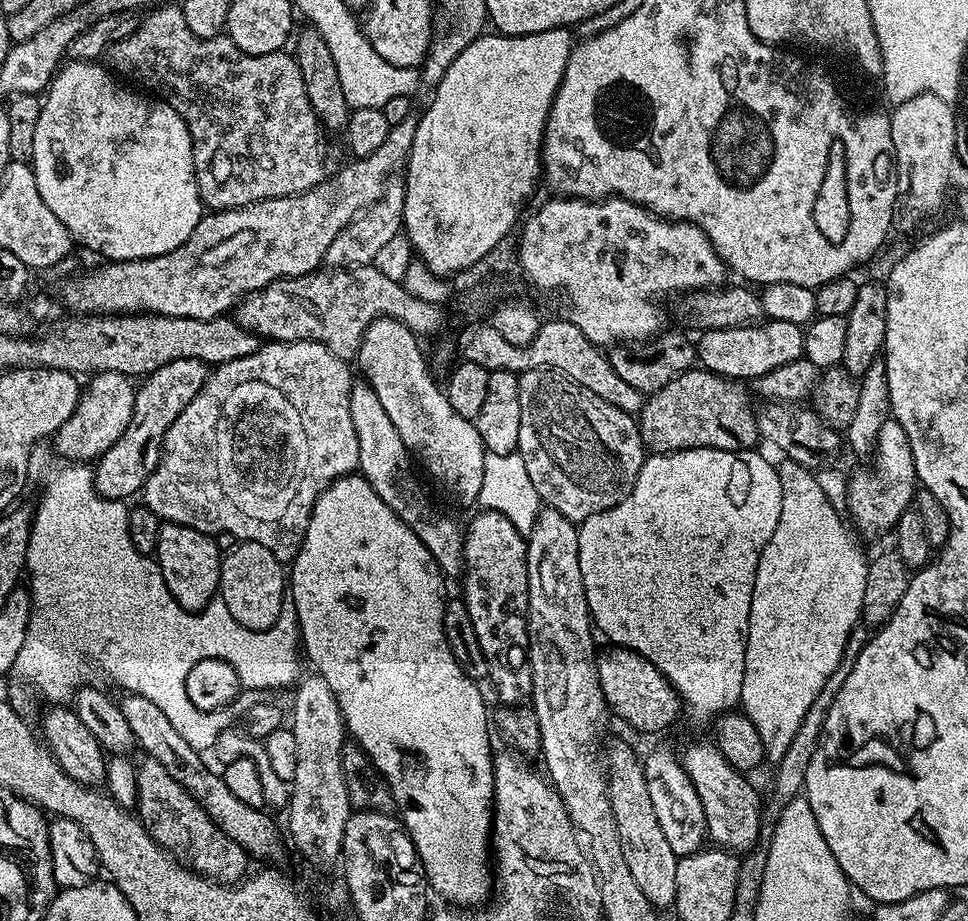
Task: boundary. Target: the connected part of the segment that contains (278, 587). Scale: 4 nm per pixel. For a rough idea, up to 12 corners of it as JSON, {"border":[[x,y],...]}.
{"border":[[258,542],[223,553],[218,598],[252,632],[274,627],[286,568]]}

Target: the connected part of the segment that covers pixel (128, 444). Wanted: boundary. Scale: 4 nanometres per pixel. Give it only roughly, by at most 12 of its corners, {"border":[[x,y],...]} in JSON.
{"border":[[178,358],[143,377],[130,426],[94,464],[96,493],[127,501],[174,418],[208,381]]}

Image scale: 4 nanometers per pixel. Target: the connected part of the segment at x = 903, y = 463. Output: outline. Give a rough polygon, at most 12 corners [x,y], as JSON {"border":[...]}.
{"border":[[882,422],[869,476],[849,475],[864,536],[893,531],[918,491],[910,438]]}

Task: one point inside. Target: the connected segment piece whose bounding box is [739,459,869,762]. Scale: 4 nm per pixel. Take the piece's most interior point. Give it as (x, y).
(808, 588)

